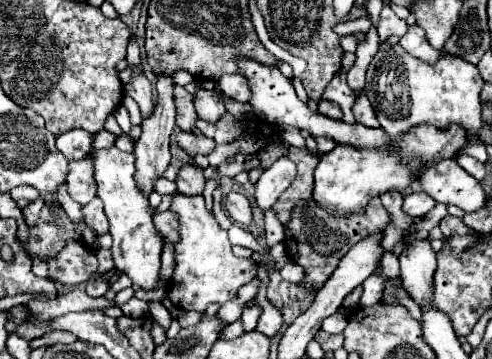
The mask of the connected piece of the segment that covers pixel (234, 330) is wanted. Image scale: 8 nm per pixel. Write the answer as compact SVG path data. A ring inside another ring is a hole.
M237 320L237 322L229 324L229 326L225 326L219 338L221 338L221 340L233 340L233 338L237 338L237 336L241 336L241 334L243 334L243 326L241 326L241 320Z

